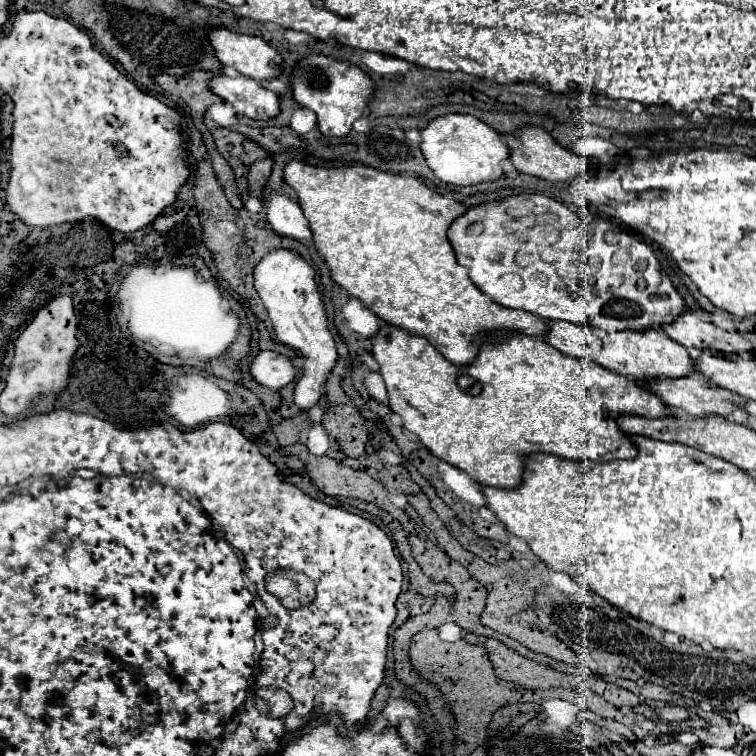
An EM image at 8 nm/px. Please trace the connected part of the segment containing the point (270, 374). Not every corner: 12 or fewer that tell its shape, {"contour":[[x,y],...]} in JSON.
{"contour":[[258,351],[248,375],[268,389],[294,379],[290,361],[274,351]]}

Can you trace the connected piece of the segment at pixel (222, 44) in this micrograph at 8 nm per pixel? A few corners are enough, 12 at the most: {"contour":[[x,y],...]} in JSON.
{"contour":[[210,27],[222,67],[252,79],[280,73],[280,55],[260,37]]}

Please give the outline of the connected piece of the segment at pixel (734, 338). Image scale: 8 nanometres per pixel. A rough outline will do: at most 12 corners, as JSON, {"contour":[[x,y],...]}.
{"contour":[[704,313],[680,315],[662,331],[688,351],[750,355],[746,335]]}

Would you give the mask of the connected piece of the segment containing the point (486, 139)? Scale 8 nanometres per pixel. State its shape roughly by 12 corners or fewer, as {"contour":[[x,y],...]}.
{"contour":[[472,115],[420,129],[422,155],[444,183],[504,175],[508,147]]}

